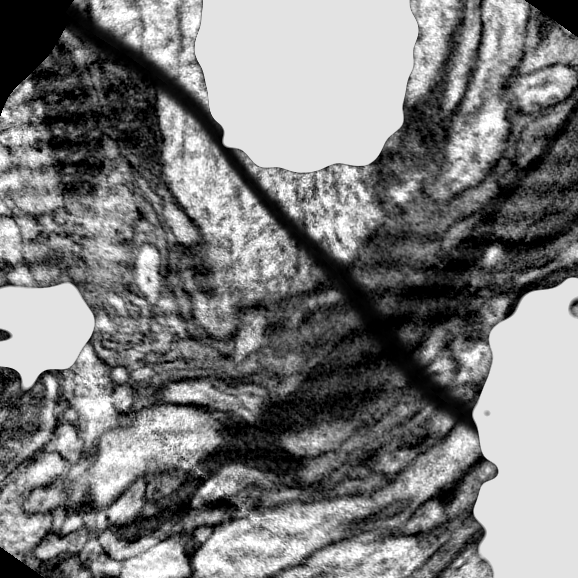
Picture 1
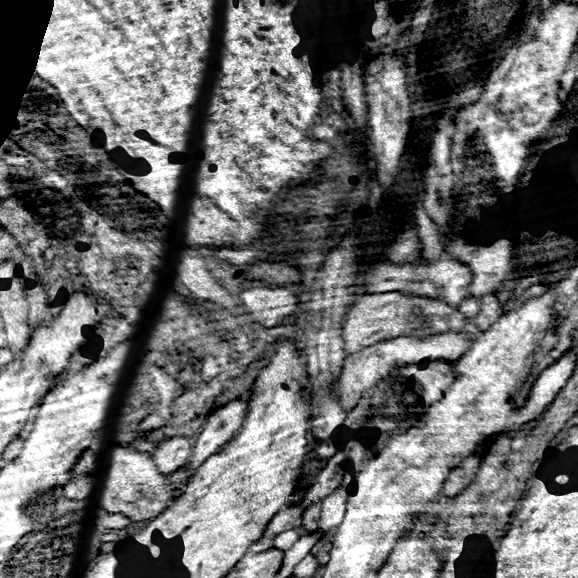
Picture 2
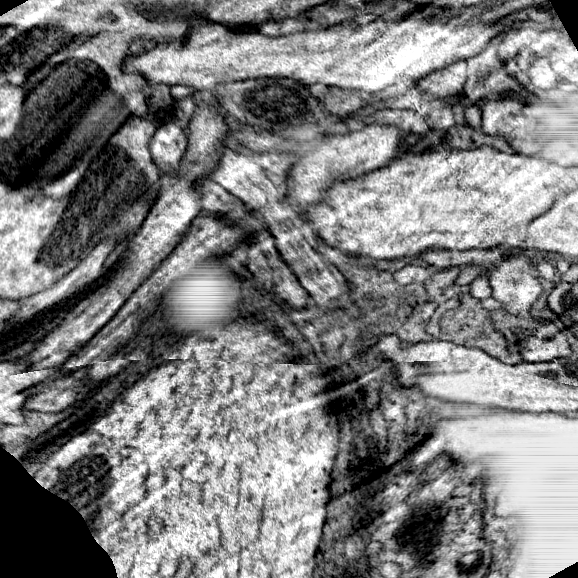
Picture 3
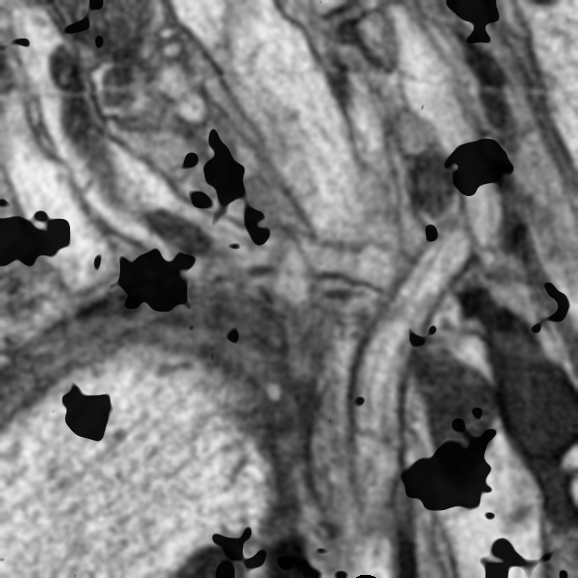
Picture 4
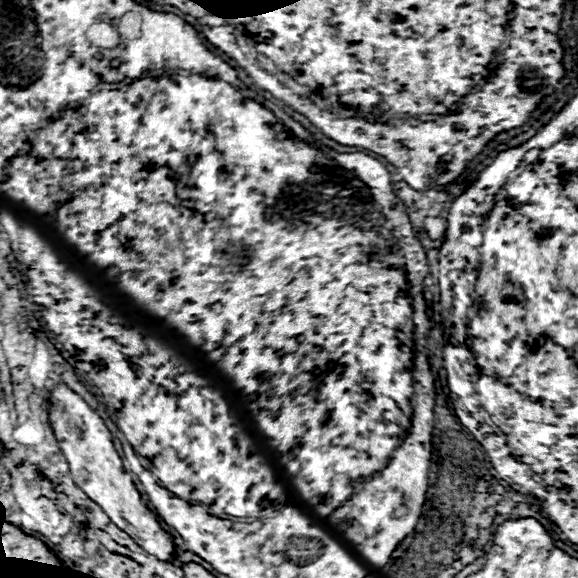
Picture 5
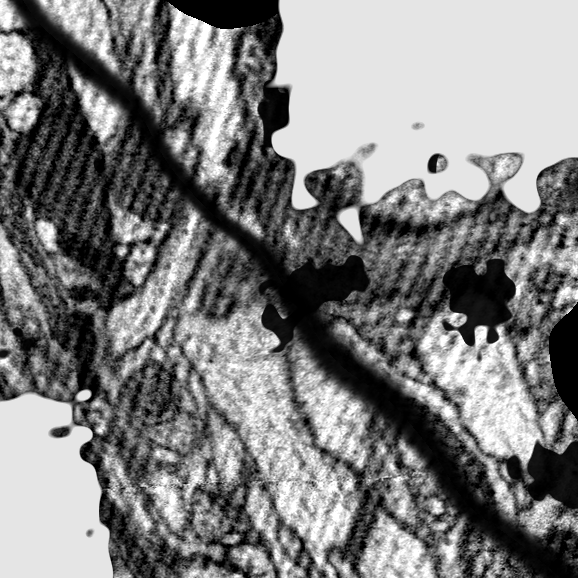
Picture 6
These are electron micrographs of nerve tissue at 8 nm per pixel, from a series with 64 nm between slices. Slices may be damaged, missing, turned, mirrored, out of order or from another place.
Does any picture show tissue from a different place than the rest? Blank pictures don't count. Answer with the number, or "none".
5

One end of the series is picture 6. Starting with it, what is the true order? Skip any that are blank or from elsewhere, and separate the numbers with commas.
6, 4, 3, 2, 1

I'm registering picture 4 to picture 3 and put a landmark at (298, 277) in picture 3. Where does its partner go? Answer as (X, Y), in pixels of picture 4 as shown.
(286, 270)

